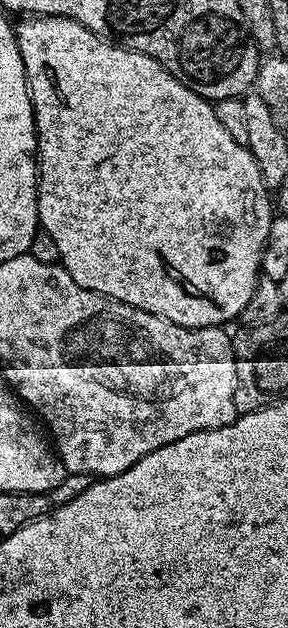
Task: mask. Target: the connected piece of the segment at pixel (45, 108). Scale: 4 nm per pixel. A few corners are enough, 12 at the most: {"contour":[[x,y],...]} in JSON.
{"contour":[[17,21],[38,222],[88,290],[237,321],[272,196],[211,101]]}

